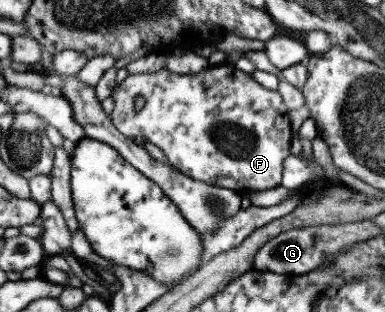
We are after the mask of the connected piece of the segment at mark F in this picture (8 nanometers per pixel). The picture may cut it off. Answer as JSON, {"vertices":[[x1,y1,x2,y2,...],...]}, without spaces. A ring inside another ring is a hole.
{"vertices":[[225,63,208,66,196,75,176,75,165,68,159,71,152,71,151,73,127,75,121,84,113,87,111,97,114,104,113,110,108,115,108,119,113,127,115,127,119,133,122,133,121,135,123,135,123,137,129,139,129,141,133,141,133,138,141,139,162,150,169,164,176,170,179,170,183,175,209,185,233,190,235,193,243,193,246,190,265,191,280,185,282,164,289,155,289,145,291,144,291,139,293,139,293,133,289,125,288,111,281,97,277,94,277,91,269,91,259,86,257,81,253,80,249,74,237,69,235,65],[136,101,142,101,139,109,136,109]]}

